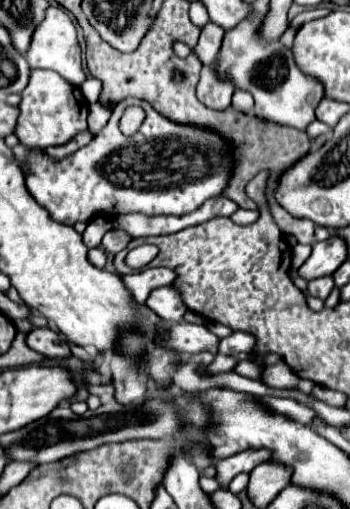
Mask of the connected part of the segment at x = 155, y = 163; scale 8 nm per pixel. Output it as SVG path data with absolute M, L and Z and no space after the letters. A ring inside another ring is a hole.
M127 98L113 110L107 126L91 140L89 146L77 150L69 158L55 162L47 154L41 154L33 150L29 156L29 192L33 198L45 206L51 216L61 224L75 224L75 222L89 222L93 216L117 216L117 214L129 214L129 212L141 212L147 216L153 214L171 214L181 216L197 210L207 198L219 196L223 188L227 186L227 180L231 176L231 152L227 148L227 142L209 130L201 130L195 126L183 126L175 124L161 114L153 110L153 106L139 98ZM127 106L141 106L145 110L145 120L139 128L139 132L131 138L125 138L119 130L119 118L123 116Z

